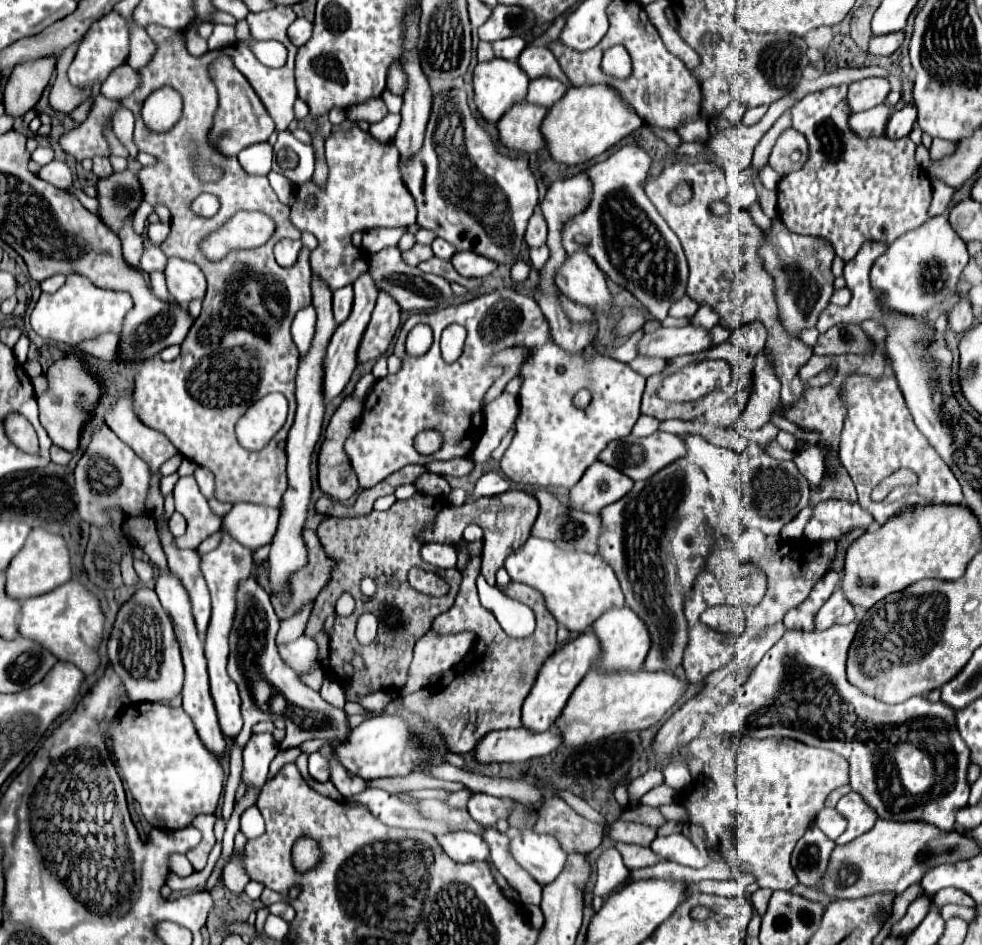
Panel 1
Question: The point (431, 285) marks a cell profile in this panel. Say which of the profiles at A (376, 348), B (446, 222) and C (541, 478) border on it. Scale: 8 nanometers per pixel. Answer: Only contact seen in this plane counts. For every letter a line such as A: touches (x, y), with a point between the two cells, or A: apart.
A: touches (393, 297)
B: apart
C: touches (431, 310)

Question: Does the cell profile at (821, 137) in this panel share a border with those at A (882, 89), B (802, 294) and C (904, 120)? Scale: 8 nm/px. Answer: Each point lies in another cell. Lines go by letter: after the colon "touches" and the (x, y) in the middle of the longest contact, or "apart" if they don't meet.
A: touches (846, 99)
B: touches (807, 235)
C: touches (895, 138)

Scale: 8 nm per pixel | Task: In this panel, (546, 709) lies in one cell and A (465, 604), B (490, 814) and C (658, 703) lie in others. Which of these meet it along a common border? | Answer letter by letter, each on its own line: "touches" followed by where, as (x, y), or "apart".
A: touches (531, 688)
B: apart
C: touches (569, 697)

